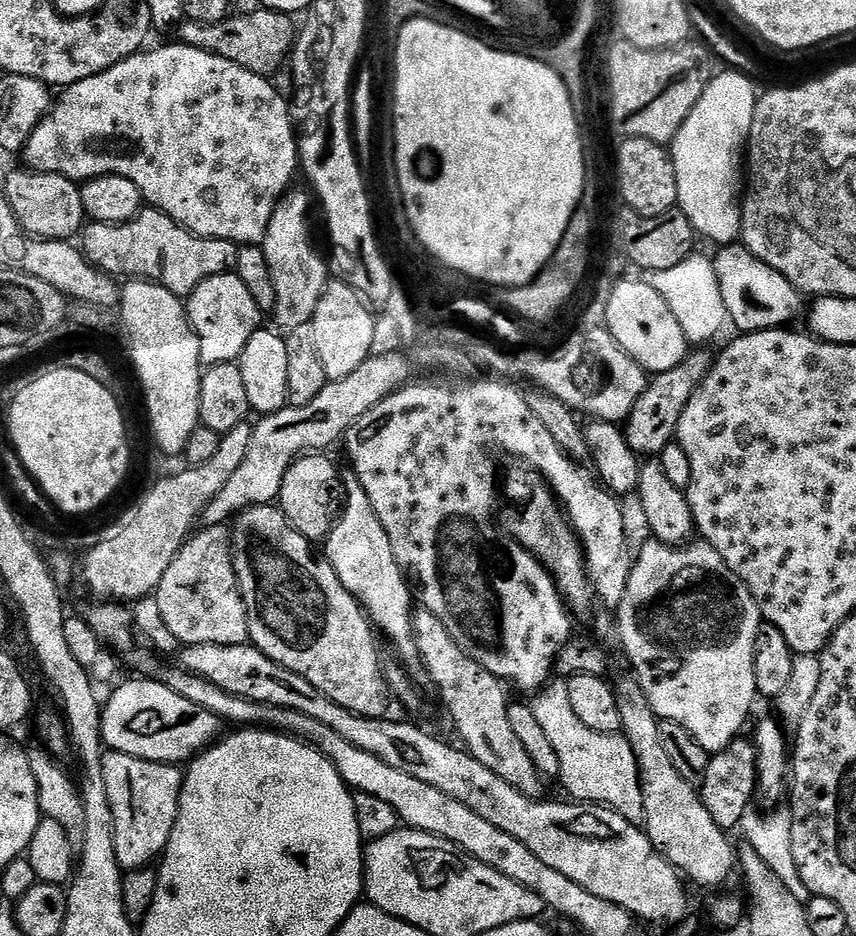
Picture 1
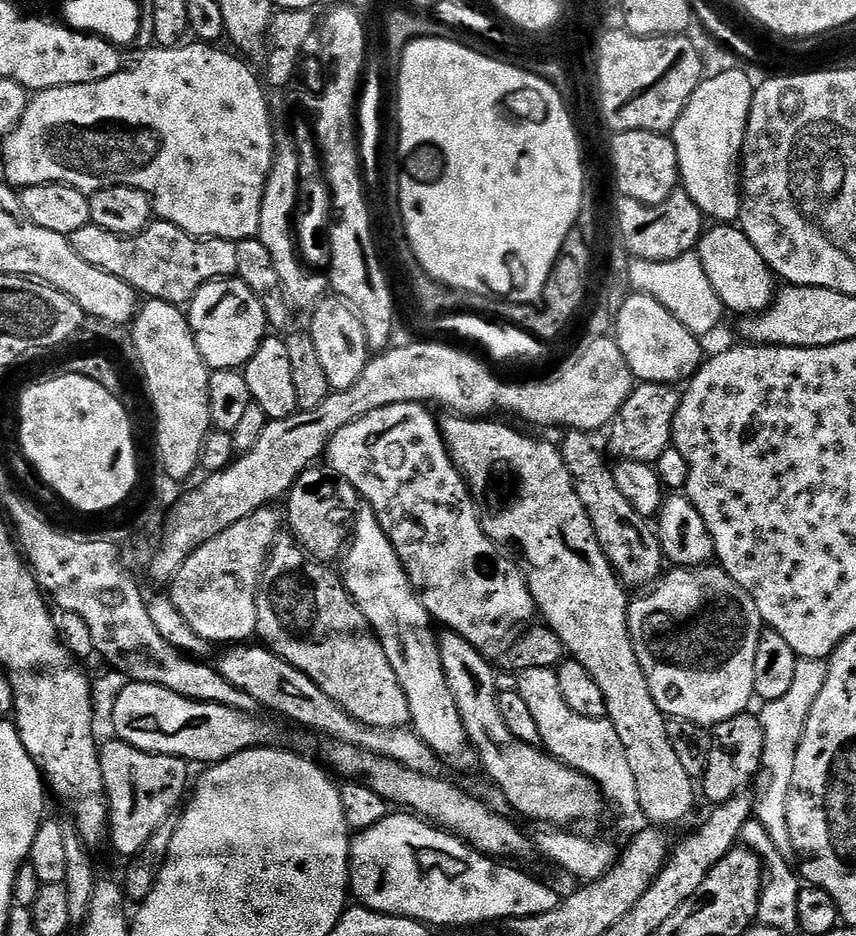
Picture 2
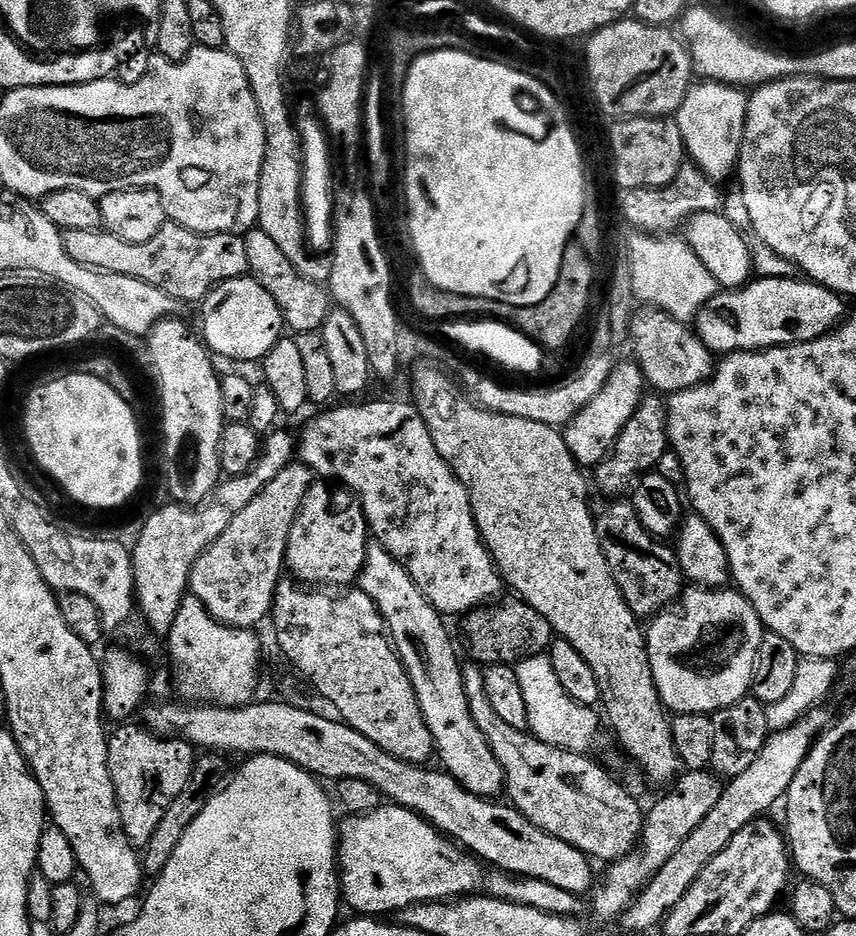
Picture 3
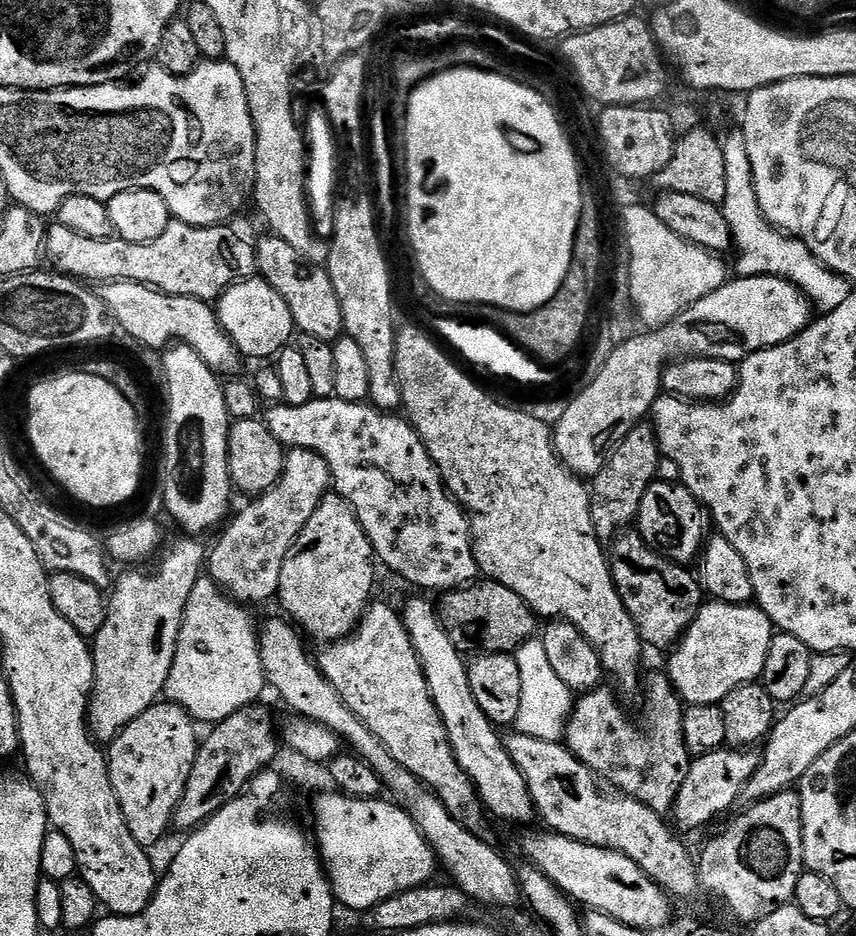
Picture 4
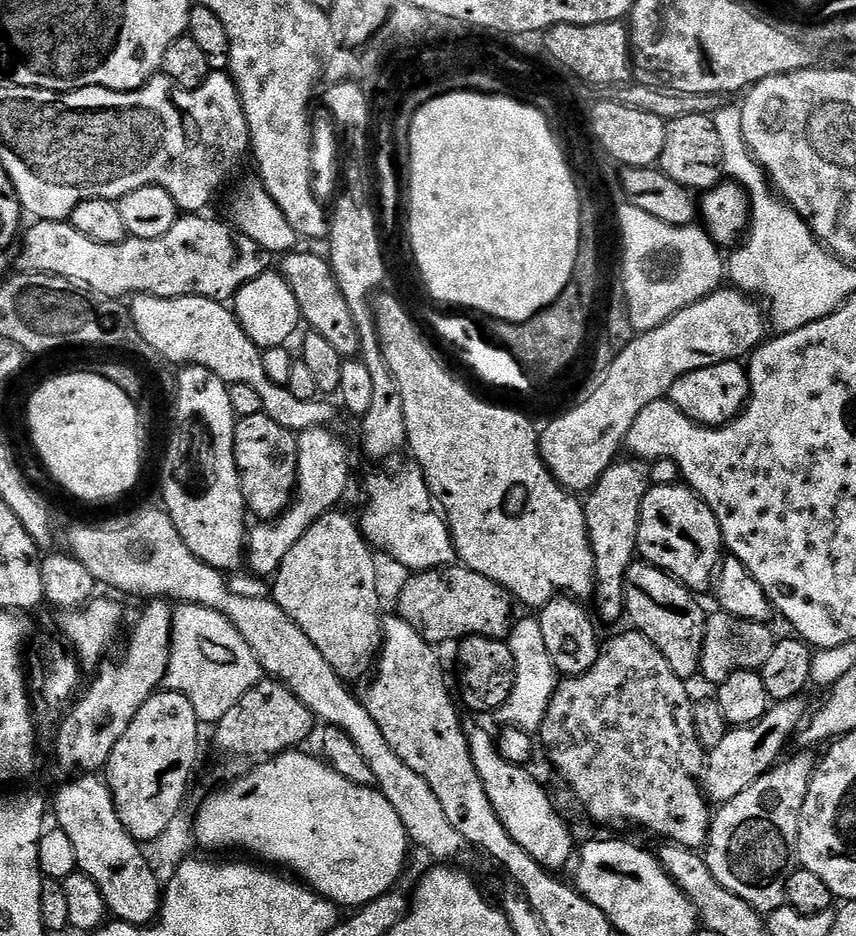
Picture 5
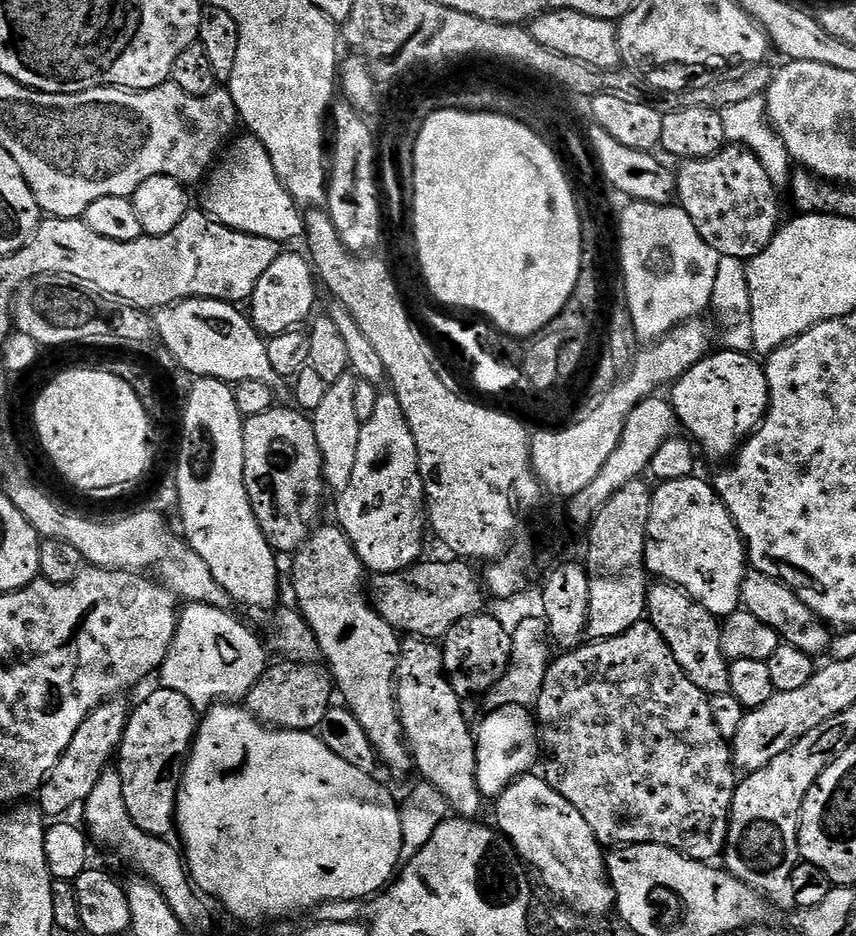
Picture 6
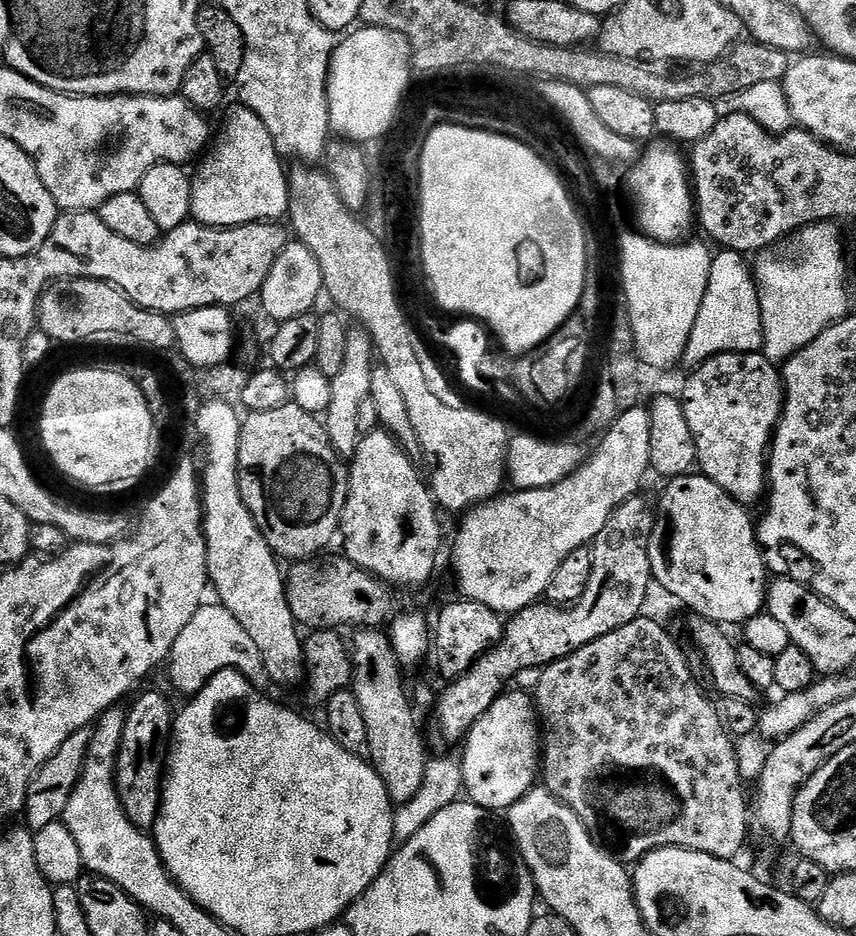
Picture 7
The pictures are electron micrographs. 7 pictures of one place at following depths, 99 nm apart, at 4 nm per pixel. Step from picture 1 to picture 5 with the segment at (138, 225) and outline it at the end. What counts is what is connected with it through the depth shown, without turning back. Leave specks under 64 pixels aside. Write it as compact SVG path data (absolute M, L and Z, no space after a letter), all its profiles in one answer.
M184 214L162 234L162 238L146 238L137 240L129 238L117 244L103 244L86 238L71 222L58 220L36 220L33 228L23 233L24 245L20 248L20 257L14 264L20 272L41 272L51 276L61 276L73 280L75 284L84 284L98 294L106 294L113 298L131 298L133 296L157 296L158 298L182 298L197 296L228 302L235 297L246 282L258 278L258 274L266 271L266 253L254 242L254 238L246 238L233 228L231 223L211 220L208 214Z

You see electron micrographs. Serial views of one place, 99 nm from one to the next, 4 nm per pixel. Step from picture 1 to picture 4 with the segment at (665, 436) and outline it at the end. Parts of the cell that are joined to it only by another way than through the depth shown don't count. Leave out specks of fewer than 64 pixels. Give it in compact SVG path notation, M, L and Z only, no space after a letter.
M641 422L634 426L634 430L630 430L630 434L626 434L626 438L622 438L622 442L612 451L612 457L606 462L606 466L602 466L602 470L598 470L596 476L590 480L590 515L594 522L594 530L597 537L601 541L608 542L613 539L628 523L635 521L640 515L640 507L642 506L642 494L646 494L646 490L652 484L657 483L658 462L662 459L660 443L656 437L656 430L651 423Z

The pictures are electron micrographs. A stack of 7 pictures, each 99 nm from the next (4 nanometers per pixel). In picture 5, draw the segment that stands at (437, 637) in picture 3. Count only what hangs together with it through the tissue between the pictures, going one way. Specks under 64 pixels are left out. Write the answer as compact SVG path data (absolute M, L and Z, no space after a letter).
M484 728L471 729L468 732L470 754L474 758L474 766L478 766L478 778L482 778L482 786L486 786L486 794L490 794L490 806L494 806L494 814L506 826L510 838L526 850L542 867L549 870L560 870L573 863L574 844L572 848L572 832L566 821L560 817L554 801L548 792L528 773L527 767L510 762L500 756L500 750L494 736Z

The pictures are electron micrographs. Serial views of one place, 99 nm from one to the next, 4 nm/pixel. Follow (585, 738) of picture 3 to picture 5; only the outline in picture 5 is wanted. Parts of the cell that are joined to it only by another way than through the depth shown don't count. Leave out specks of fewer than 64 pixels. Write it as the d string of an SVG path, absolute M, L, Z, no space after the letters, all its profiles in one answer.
M517 619L506 637L506 643L510 646L510 654L514 654L514 686L510 698L502 707L491 713L490 720L500 724L499 726L511 726L520 728L523 732L539 733L558 683L558 673L546 650L539 619Z

